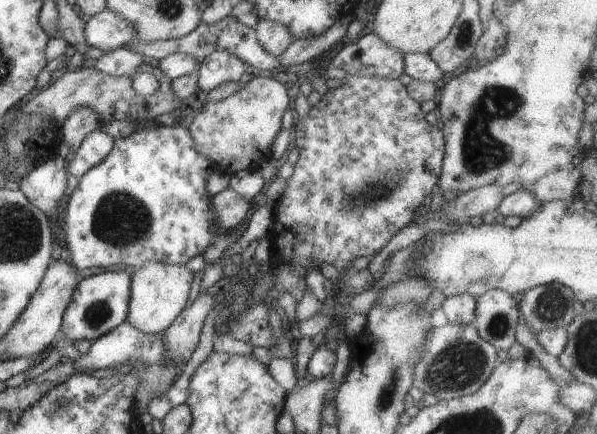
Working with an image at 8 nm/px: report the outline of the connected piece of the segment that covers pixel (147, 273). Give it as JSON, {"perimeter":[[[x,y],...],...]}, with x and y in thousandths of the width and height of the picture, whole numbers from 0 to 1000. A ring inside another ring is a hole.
{"perimeter":[[[243,604],[223,629],[211,744],[245,770],[273,772],[313,703],[323,631],[310,613]]]}

